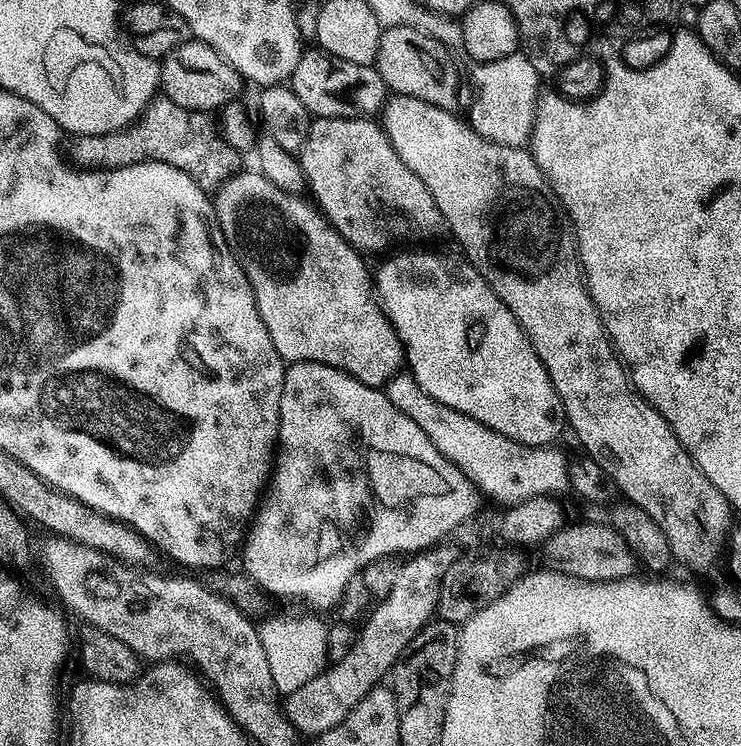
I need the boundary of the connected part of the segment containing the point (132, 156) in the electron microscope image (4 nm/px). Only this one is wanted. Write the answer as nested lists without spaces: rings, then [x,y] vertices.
[[[163,94],[153,96],[139,116],[126,127],[101,136],[77,136],[71,142],[73,144],[68,152],[72,155],[71,163],[77,169],[111,170],[146,162],[162,162],[182,170],[205,190],[219,189],[225,180],[236,175],[242,160],[241,153],[224,140],[209,113],[191,112]]]

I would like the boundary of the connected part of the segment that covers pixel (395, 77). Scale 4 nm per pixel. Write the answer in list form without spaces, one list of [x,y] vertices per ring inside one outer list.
[[[386,28],[380,33],[380,45],[376,55],[375,69],[384,79],[385,89],[402,96],[416,96],[420,100],[430,102],[439,108],[455,109],[460,100],[460,72],[452,61],[453,53],[439,40],[426,34],[418,34],[418,30],[409,28]]]

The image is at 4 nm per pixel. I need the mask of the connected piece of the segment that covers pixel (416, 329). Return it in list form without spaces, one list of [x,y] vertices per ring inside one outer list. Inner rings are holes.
[[[404,252],[401,256],[389,255],[384,265],[374,272],[374,292],[380,301],[380,307],[388,315],[388,320],[396,327],[396,332],[400,335],[401,343],[405,348],[406,364],[412,376],[420,386],[432,398],[490,426],[490,430],[498,430],[498,434],[506,434],[506,438],[514,438],[520,444],[529,446],[548,446],[560,436],[560,431],[565,431],[566,421],[564,419],[564,407],[554,390],[554,382],[550,382],[550,374],[546,374],[546,366],[538,358],[534,346],[528,341],[528,335],[522,330],[518,318],[510,314],[506,302],[494,294],[494,290],[481,277],[473,264],[467,259],[459,258],[455,260],[452,256],[439,256],[436,252]]]

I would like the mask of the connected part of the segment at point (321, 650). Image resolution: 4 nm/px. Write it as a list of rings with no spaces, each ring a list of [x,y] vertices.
[[[300,616],[297,620],[268,620],[259,625],[262,650],[266,650],[266,662],[270,662],[270,675],[281,697],[287,698],[304,683],[324,672],[329,663],[329,625],[316,616]]]

